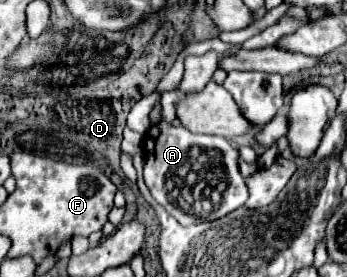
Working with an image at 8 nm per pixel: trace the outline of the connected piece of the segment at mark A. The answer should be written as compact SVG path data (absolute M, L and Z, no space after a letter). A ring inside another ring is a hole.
M154 124L144 140L144 182L154 200L182 226L218 220L248 200L246 182L238 170L238 150L222 136L190 134L184 126ZM216 188L216 206L214 206Z

